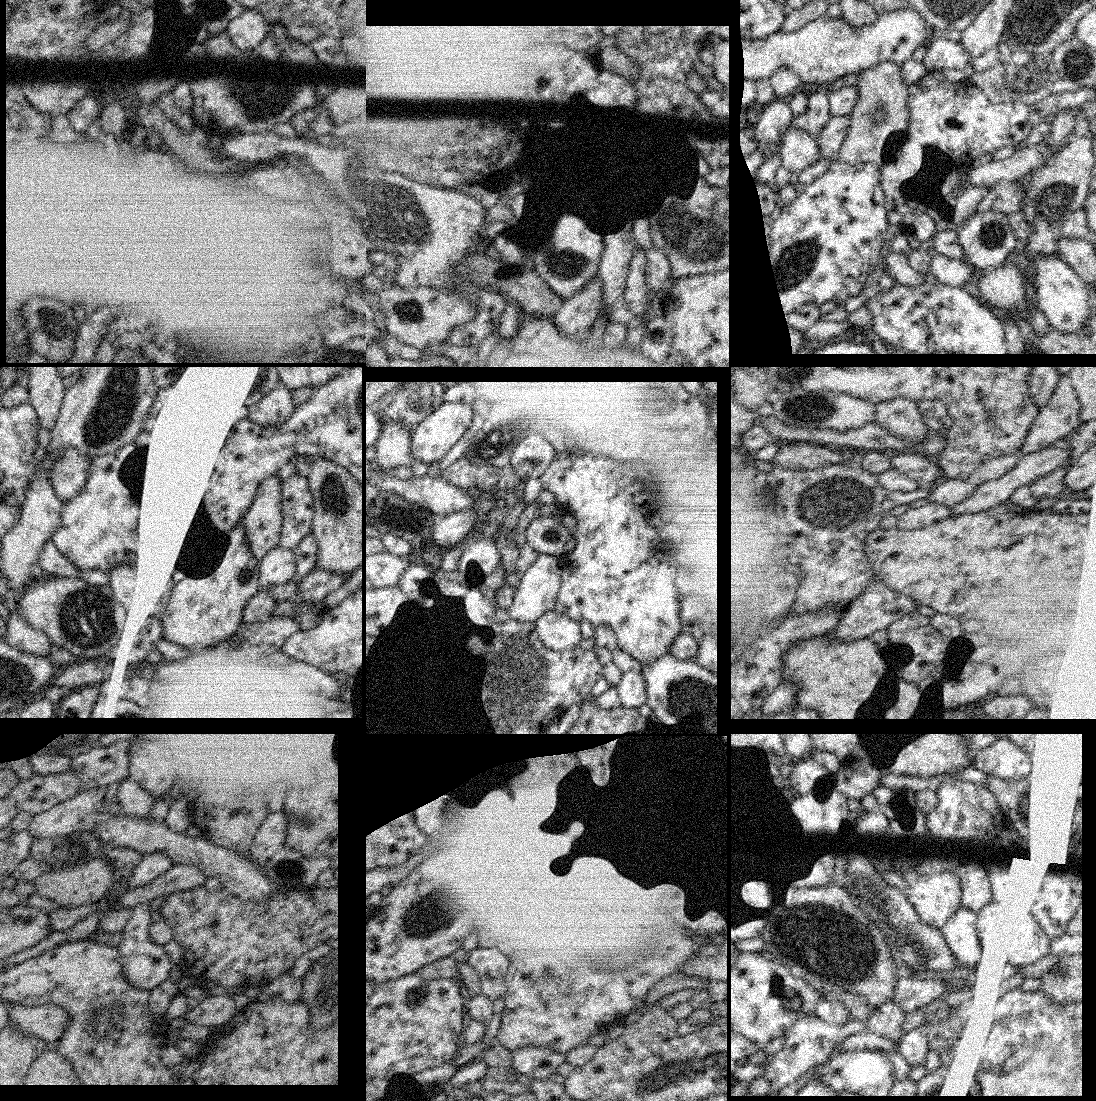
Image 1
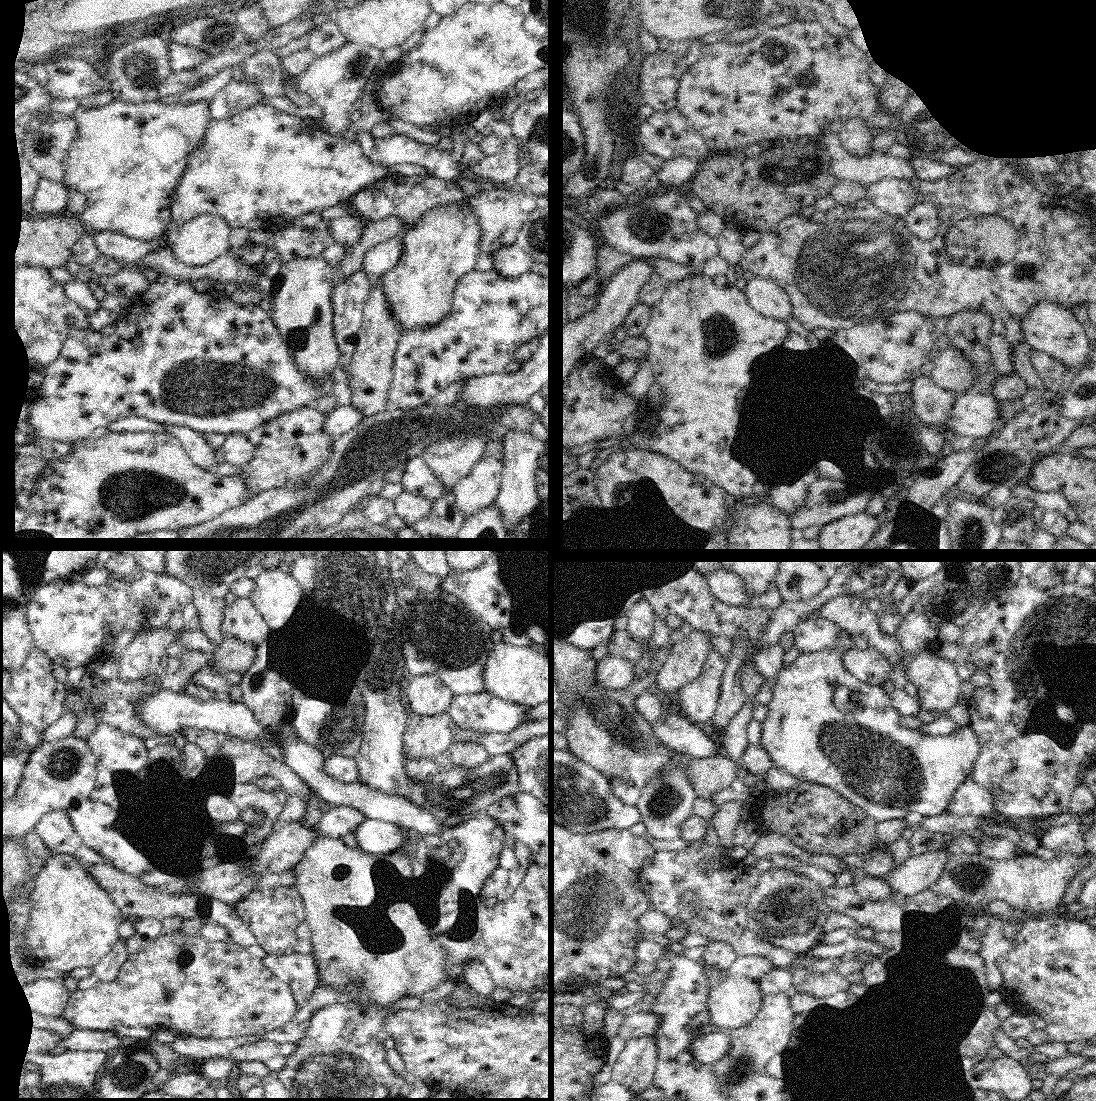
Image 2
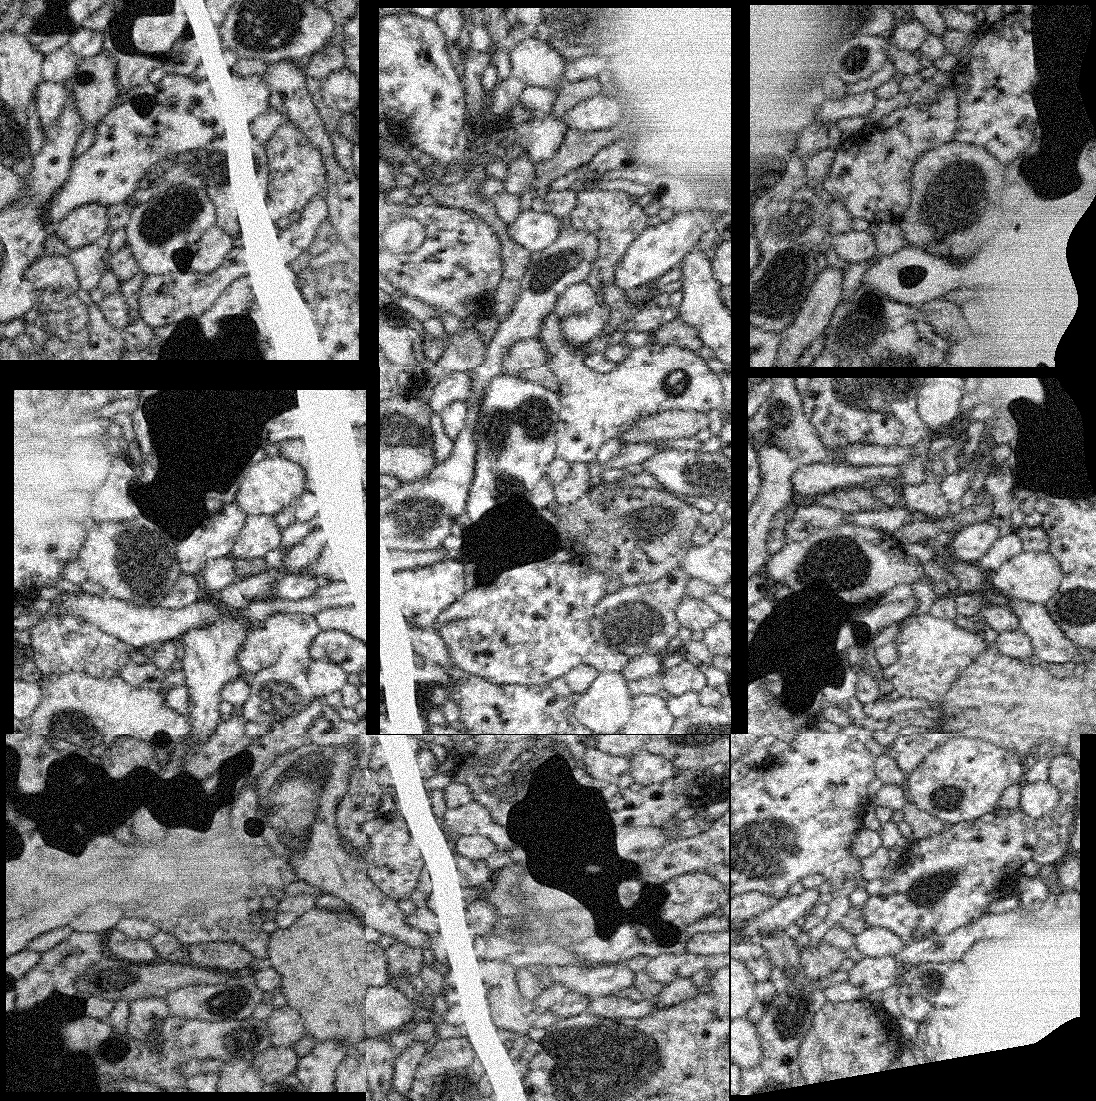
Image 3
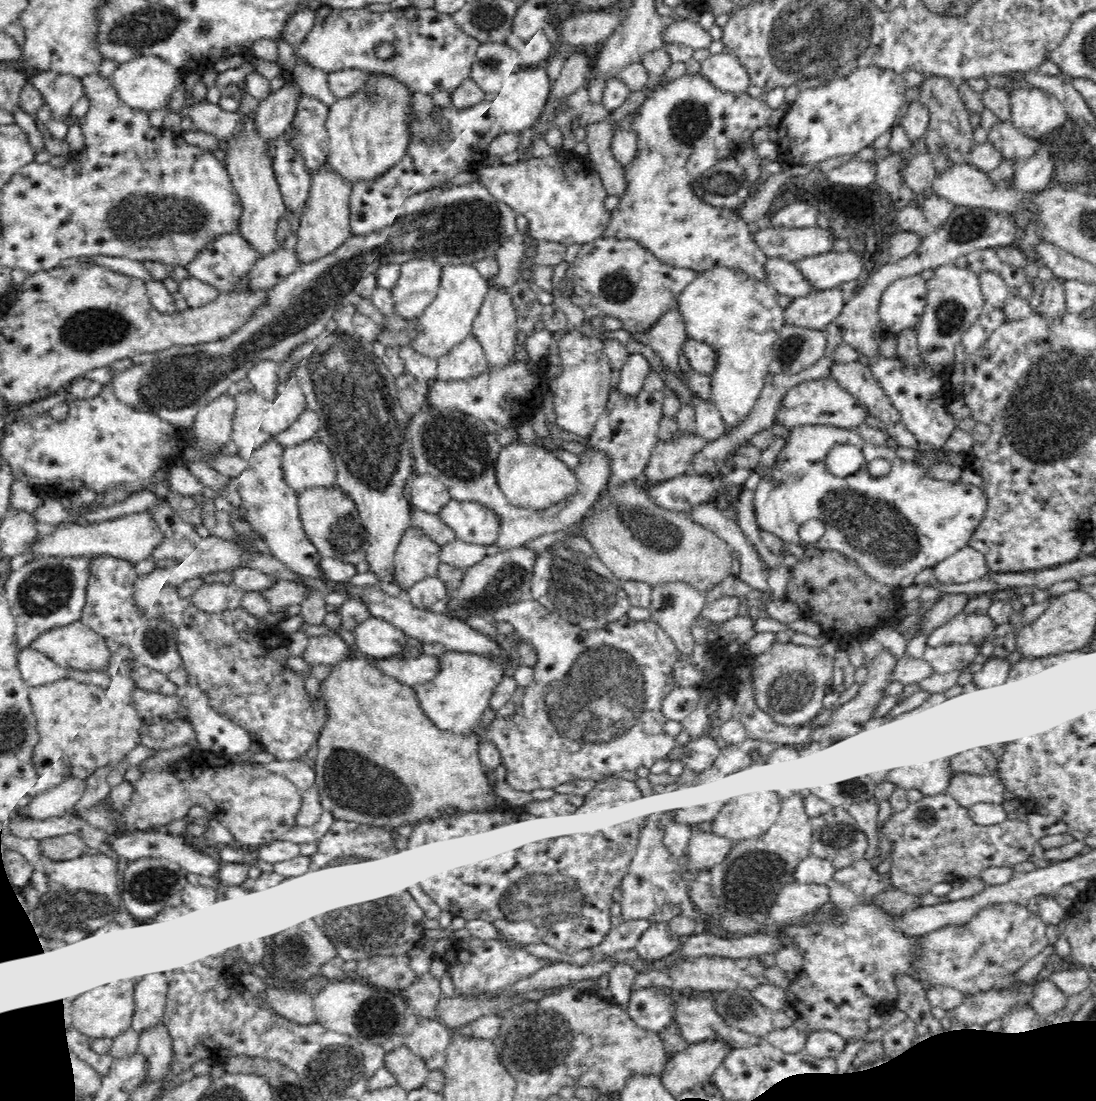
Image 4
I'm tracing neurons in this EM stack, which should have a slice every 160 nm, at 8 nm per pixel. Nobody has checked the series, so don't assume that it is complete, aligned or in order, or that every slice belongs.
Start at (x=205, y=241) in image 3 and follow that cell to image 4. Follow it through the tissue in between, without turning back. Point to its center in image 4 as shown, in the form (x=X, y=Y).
(x=451, y=319)

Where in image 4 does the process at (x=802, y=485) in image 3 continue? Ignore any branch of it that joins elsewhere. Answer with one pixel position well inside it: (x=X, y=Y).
(x=967, y=565)

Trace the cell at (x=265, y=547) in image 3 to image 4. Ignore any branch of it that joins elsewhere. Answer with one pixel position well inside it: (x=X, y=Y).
(x=418, y=555)

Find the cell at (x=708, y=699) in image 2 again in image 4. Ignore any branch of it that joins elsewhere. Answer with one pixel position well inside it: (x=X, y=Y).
(x=710, y=424)

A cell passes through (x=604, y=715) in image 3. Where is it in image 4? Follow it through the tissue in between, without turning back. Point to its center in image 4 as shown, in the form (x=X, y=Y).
(x=751, y=814)

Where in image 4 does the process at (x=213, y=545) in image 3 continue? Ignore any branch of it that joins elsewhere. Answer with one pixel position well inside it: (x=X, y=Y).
(x=430, y=495)

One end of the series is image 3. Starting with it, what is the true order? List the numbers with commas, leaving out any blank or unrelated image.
3, 1, 2, 4

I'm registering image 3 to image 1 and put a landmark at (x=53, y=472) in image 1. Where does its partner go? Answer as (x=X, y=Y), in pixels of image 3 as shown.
(x=265, y=156)

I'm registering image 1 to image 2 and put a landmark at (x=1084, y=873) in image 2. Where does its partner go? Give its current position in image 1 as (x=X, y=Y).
(x=162, y=113)

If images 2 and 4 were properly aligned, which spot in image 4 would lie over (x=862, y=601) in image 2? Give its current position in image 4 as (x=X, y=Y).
(x=851, y=360)

